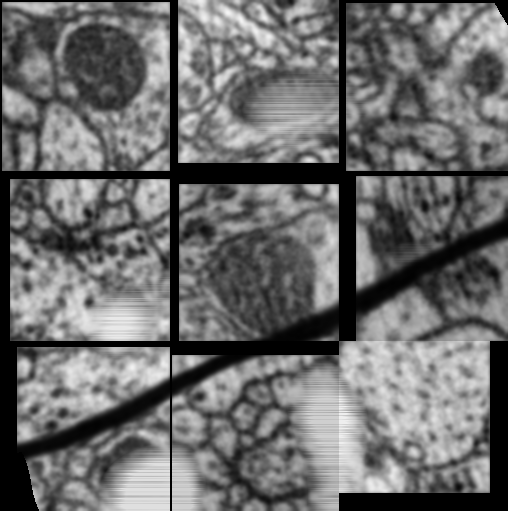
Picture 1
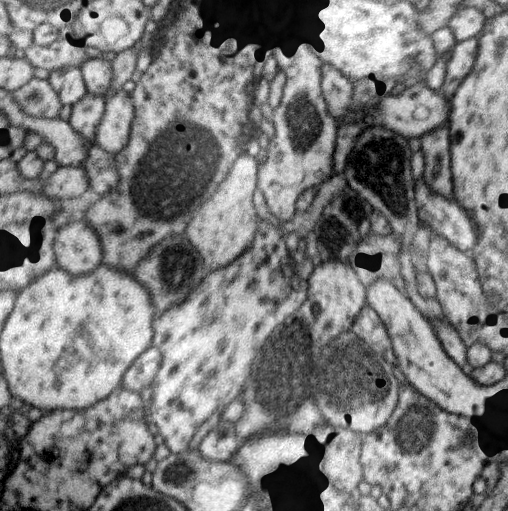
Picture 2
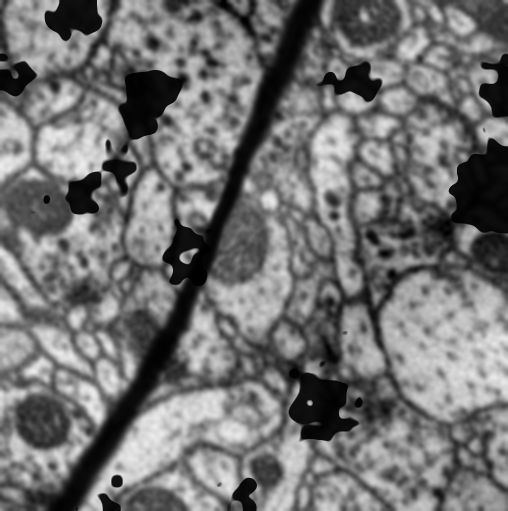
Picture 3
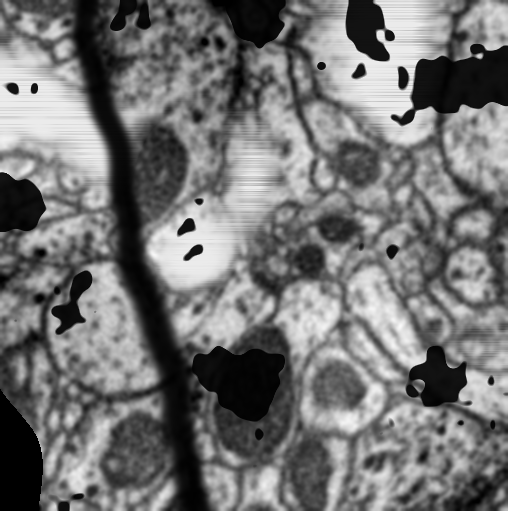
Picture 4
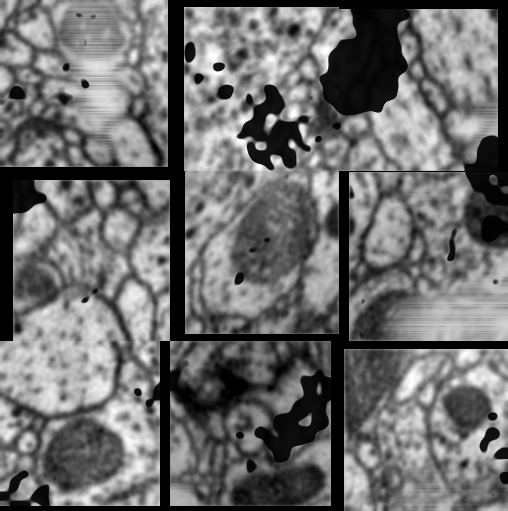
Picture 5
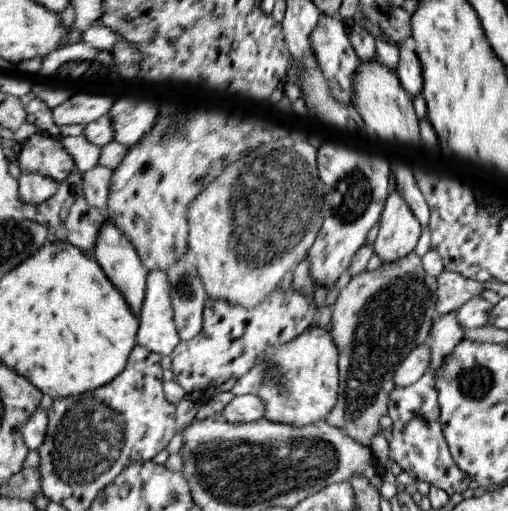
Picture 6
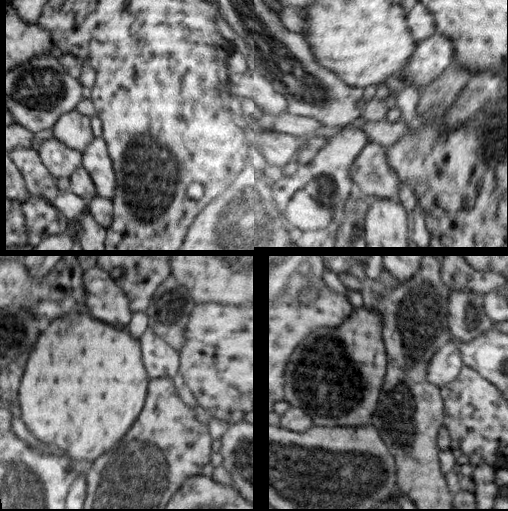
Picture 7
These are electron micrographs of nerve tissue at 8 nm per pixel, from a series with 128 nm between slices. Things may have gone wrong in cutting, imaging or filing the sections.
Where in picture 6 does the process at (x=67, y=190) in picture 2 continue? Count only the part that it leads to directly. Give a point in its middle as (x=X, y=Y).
(x=36, y=188)

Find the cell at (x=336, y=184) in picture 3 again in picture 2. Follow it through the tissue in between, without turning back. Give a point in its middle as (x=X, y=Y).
(x=115, y=131)

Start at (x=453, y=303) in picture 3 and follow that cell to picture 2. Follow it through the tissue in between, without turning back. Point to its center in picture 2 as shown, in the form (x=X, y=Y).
(x=68, y=345)

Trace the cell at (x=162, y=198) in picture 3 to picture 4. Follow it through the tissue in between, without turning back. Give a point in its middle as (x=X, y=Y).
(x=507, y=399)

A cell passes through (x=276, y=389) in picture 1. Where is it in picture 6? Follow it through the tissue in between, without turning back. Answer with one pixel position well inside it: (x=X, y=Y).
(x=98, y=180)

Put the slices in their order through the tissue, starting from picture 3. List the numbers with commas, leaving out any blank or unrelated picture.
3, 1, 5, 6, 7, 4, 2

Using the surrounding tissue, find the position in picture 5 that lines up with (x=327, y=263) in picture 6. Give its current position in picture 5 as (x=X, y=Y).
(x=326, y=271)

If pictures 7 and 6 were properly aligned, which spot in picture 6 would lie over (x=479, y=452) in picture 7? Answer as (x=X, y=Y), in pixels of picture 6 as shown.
(x=411, y=480)

